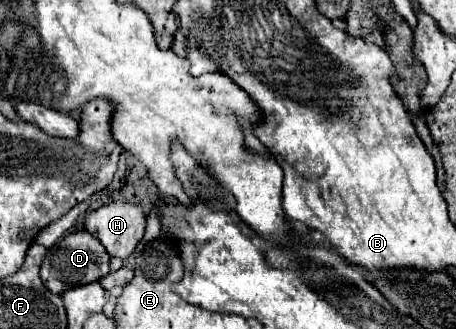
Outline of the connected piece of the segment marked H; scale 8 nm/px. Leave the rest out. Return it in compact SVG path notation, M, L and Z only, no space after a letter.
M110 203L88 211L84 215L84 227L102 241L110 257L128 259L144 237L146 219L138 205Z

